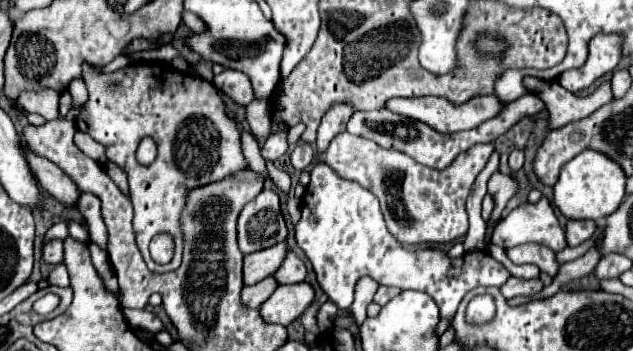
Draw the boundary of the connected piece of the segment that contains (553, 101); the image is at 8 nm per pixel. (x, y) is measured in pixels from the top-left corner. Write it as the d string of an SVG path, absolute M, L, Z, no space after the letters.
M525 78L525 86L529 88L529 94L535 94L549 110L551 128L561 128L567 122L581 120L591 112L595 112L597 108L601 108L603 104L613 100L613 90L609 80L601 82L601 86L587 98L577 98L575 94L565 90L561 84L545 82L537 78Z

